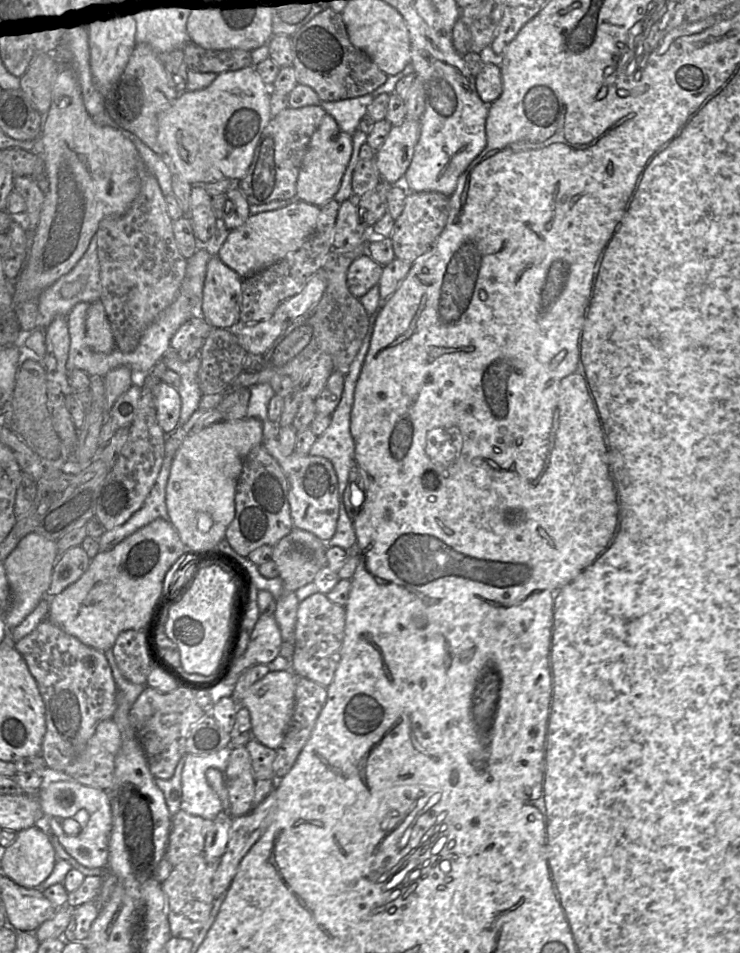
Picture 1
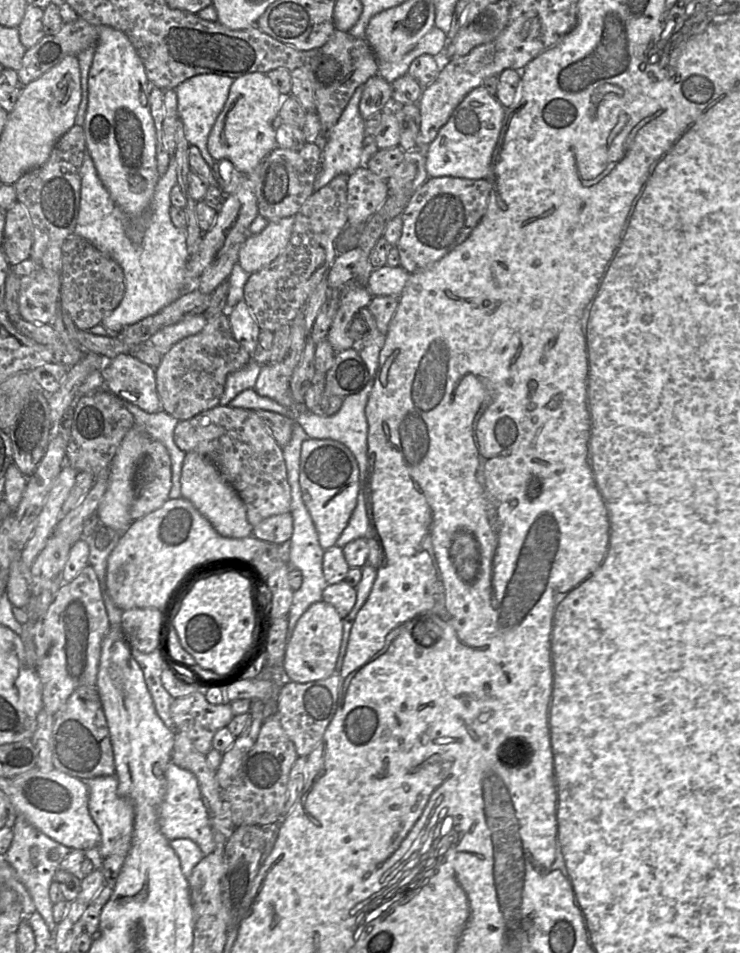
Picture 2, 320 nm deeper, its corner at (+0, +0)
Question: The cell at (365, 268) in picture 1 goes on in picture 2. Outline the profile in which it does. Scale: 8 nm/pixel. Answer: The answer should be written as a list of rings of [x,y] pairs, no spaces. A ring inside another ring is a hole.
[[[388,265],[373,269],[366,279],[366,287],[373,297],[399,297],[409,279],[410,274],[401,266]]]

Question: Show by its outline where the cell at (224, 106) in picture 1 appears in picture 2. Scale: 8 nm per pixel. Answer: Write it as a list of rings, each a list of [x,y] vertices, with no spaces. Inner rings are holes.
[[[265,73],[234,79],[225,105],[208,137],[207,149],[215,161],[227,159],[243,175],[251,173],[276,147],[276,126],[283,95]]]

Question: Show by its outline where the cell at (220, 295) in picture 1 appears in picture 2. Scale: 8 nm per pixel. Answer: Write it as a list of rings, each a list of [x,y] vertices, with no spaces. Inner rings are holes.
[[[245,300],[227,311],[227,317],[236,340],[251,355],[255,352],[261,329]]]

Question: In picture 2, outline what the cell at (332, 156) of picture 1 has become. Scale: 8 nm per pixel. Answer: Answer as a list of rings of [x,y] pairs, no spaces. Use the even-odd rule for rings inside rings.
[[[379,74],[371,77],[364,84],[364,91],[359,104],[359,111],[364,120],[388,109],[392,104],[391,84]]]

